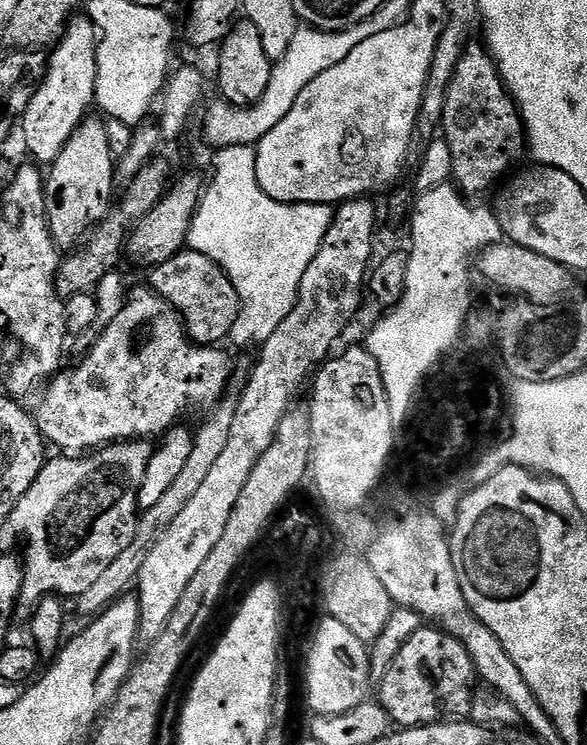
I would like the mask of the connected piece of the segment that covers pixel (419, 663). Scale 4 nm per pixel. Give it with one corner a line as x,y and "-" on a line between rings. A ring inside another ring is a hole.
425,626
418,629
402,650
398,650
394,666
379,681
378,702
388,711
393,725
417,728
423,724
438,724
449,718
467,717
472,711
475,684
478,684
476,667
462,642
439,627

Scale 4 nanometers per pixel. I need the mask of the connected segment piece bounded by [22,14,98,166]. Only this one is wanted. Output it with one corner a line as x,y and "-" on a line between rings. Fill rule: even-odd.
76,14
68,20
63,36
51,49
44,80
22,117
24,144
29,154
37,160
33,160
37,165
51,166
58,154
62,154
66,142
70,142
74,130
89,115
91,108
88,107
93,107
96,99
97,47
96,24
87,15

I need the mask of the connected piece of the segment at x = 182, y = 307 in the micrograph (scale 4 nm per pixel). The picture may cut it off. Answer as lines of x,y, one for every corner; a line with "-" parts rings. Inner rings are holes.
191,250
179,252
174,258
155,265
151,269
152,291
170,302
183,320
189,340
201,346
216,346
229,339
234,322
240,313
238,290
230,282
230,278
206,254
198,254

